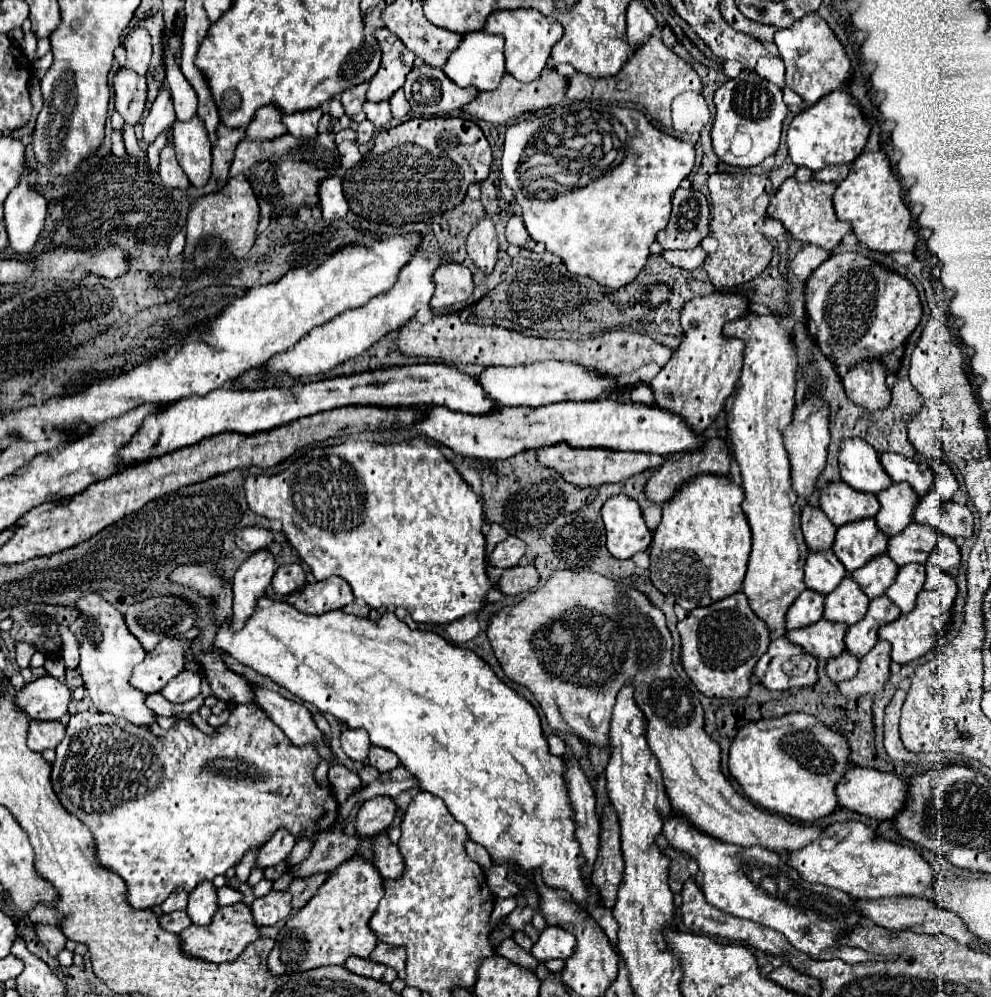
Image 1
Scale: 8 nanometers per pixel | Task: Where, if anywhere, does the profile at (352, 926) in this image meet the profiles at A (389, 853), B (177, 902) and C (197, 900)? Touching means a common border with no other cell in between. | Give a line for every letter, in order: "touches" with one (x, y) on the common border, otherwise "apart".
A: touches (376, 869)
B: apart
C: apart

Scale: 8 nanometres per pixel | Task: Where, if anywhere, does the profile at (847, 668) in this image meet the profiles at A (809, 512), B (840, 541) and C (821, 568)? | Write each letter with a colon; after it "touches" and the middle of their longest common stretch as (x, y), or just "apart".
A: apart
B: apart
C: apart

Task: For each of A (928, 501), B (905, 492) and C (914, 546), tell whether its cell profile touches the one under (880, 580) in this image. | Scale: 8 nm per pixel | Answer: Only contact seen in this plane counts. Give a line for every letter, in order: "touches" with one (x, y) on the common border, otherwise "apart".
A: apart
B: apart
C: touches (892, 560)

